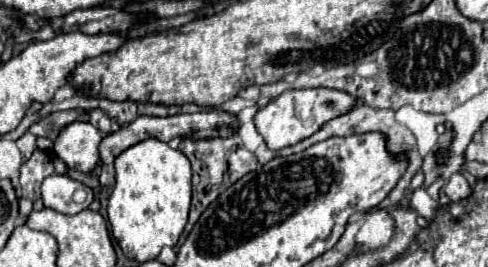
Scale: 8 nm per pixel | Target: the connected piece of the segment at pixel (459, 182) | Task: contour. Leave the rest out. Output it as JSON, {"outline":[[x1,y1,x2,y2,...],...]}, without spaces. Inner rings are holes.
{"outline":[[453,174,451,180,449,180,449,184,443,186,443,192,451,200,463,200,463,198,467,198,471,194,471,186,469,186,469,182,461,174]]}

